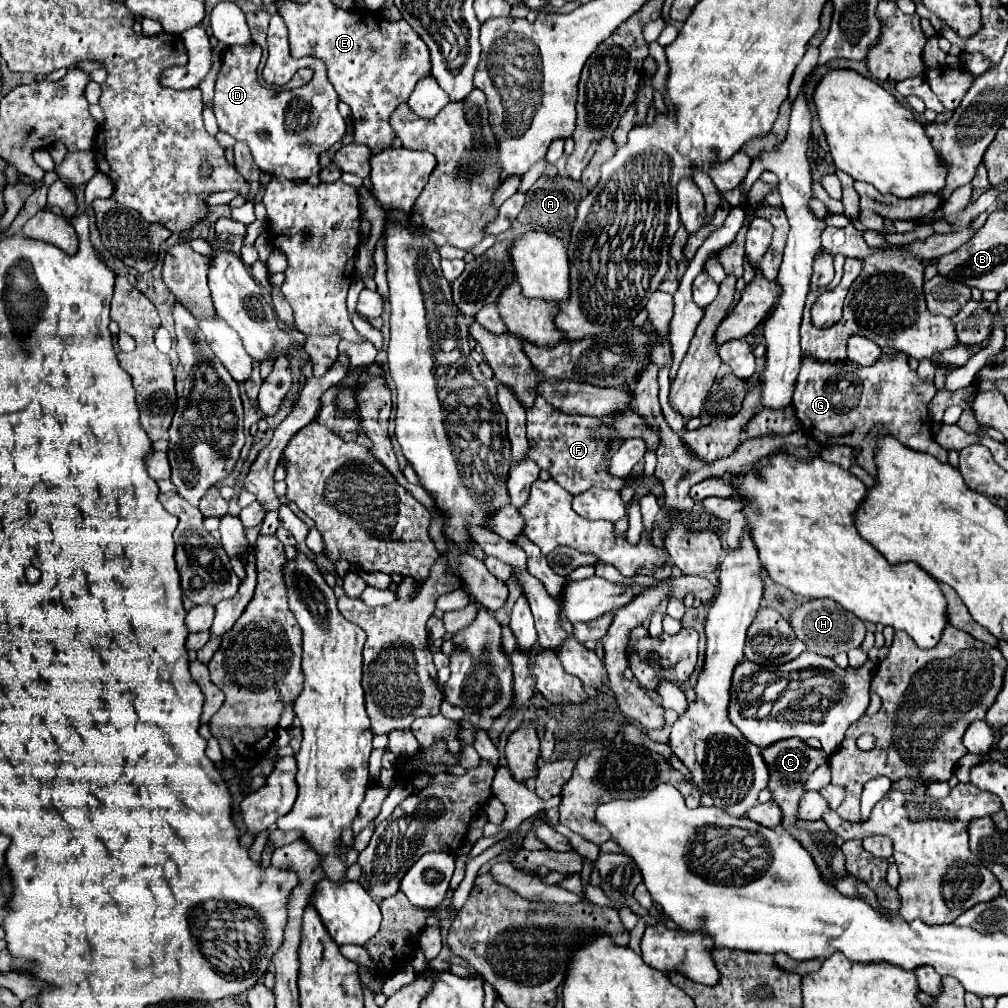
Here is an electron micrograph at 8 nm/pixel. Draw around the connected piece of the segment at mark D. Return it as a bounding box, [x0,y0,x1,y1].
[214,14,346,180]

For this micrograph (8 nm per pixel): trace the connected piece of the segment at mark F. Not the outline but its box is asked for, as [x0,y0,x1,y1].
[528,398,626,494]

